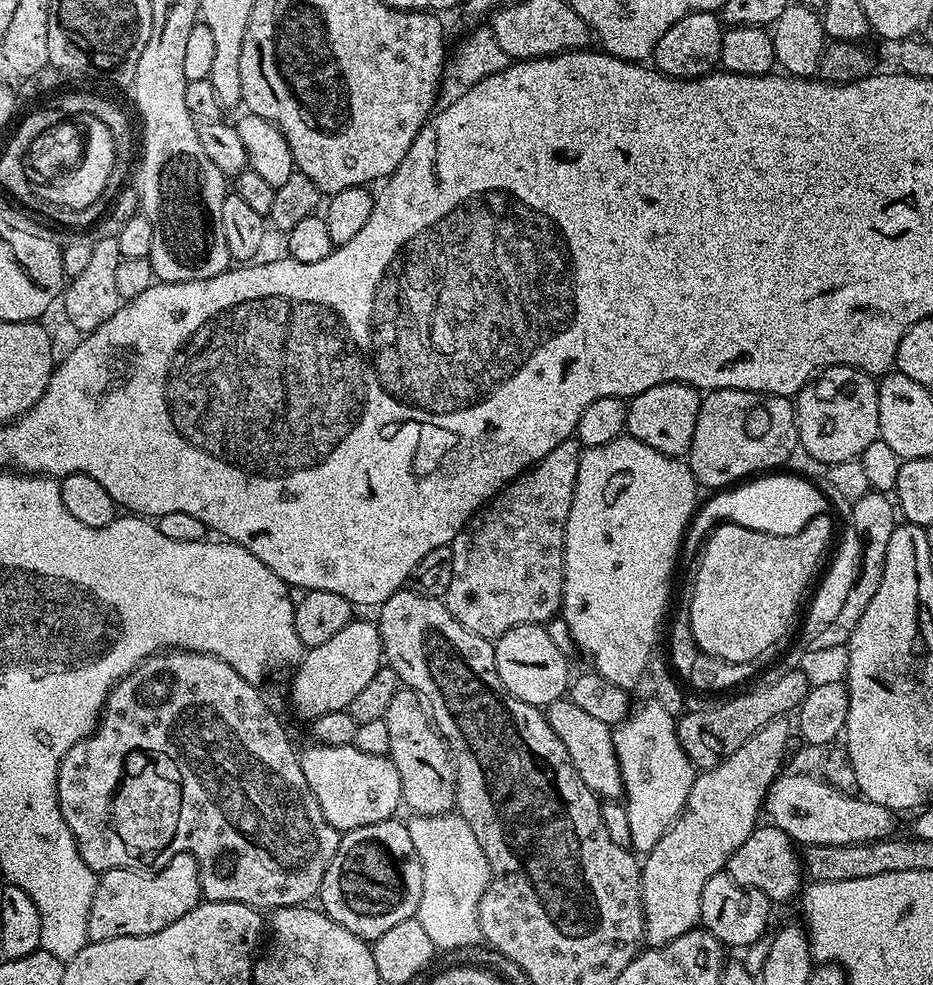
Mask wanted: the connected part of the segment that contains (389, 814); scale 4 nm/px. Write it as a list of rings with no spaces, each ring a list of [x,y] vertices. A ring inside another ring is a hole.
[[[313,743],[313,748],[308,748],[299,753],[302,774],[306,774],[306,782],[318,798],[318,806],[322,806],[322,814],[326,814],[326,822],[334,826],[336,831],[343,834],[361,828],[377,824],[383,820],[391,820],[397,815],[396,811],[402,808],[400,794],[400,779],[394,762],[388,756],[378,754],[366,754],[356,748],[355,743],[348,745],[324,745]]]

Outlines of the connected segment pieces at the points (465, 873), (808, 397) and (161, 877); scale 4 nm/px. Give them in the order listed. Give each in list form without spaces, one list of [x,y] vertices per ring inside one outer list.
[[[455,811],[443,816],[409,815],[406,823],[410,842],[414,842],[414,850],[422,862],[422,898],[416,911],[415,919],[422,922],[430,942],[434,942],[437,950],[444,948],[468,948],[475,940],[481,939],[478,922],[478,902],[488,889],[491,878],[490,866],[486,862],[486,854],[482,854],[482,846],[478,846],[478,838],[474,838],[474,830]]]
[[[836,364],[816,373],[794,397],[799,447],[823,466],[855,460],[880,435],[877,381],[858,368]]]
[[[174,854],[170,862],[163,868],[141,870],[139,868],[109,868],[99,873],[94,890],[94,898],[90,902],[90,918],[88,919],[88,939],[109,940],[110,938],[134,938],[146,934],[158,934],[170,922],[178,922],[182,914],[190,914],[196,905],[201,903],[200,867],[190,854]]]

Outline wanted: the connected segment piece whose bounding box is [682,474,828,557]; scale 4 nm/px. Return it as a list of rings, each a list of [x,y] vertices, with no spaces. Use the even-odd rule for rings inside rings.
[[[768,474],[715,493],[693,515],[682,545],[683,555],[695,557],[701,551],[709,532],[716,525],[730,523],[756,529],[759,532],[789,536],[805,528],[806,524],[827,510],[823,494],[808,481],[796,476]]]

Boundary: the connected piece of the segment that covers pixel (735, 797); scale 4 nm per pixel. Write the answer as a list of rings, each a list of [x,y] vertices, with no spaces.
[[[777,718],[771,720],[770,723],[758,730],[750,738],[746,738],[746,742],[742,742],[742,746],[738,750],[734,750],[734,754],[730,754],[722,762],[718,762],[718,766],[713,768],[703,769],[697,775],[694,786],[690,786],[690,794],[686,798],[686,806],[684,811],[680,813],[679,818],[676,819],[668,831],[664,833],[664,837],[655,844],[652,849],[646,853],[642,860],[642,867],[640,870],[640,897],[642,898],[642,906],[644,907],[644,939],[649,945],[659,946],[670,942],[674,938],[678,938],[682,934],[686,934],[690,929],[697,927],[700,924],[700,911],[702,910],[702,890],[706,887],[706,882],[710,882],[710,878],[714,874],[725,871],[728,866],[728,859],[734,854],[734,850],[738,850],[738,846],[742,846],[742,842],[746,842],[746,838],[750,838],[750,834],[758,827],[758,819],[756,815],[761,815],[762,805],[765,798],[768,796],[768,791],[772,785],[772,781],[777,776],[781,775],[784,764],[784,755],[788,752],[788,723],[784,718]]]

